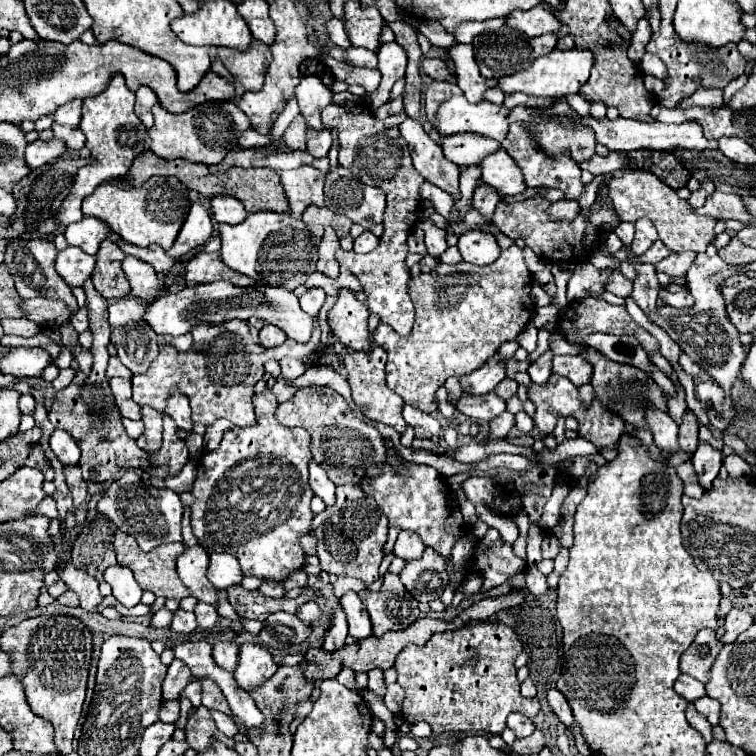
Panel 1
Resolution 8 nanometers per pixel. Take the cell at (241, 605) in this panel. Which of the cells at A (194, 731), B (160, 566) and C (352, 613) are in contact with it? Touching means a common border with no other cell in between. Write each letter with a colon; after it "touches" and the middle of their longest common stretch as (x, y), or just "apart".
A: apart
B: apart
C: apart

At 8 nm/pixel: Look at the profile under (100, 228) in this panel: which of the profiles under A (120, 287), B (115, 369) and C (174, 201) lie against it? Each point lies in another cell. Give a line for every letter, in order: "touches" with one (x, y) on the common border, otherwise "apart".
A: touches (99, 246)
B: apart
C: touches (100, 219)

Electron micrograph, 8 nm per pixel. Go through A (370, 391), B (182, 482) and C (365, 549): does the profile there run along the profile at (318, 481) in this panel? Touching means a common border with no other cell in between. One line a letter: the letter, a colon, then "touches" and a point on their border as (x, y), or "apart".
A: apart
B: apart
C: touches (334, 497)

